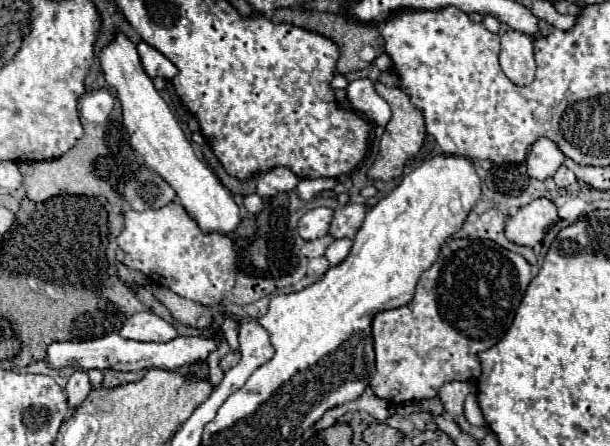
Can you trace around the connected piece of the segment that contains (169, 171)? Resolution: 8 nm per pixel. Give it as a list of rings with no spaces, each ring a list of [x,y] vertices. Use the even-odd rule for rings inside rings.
[[[119,35],[101,51],[99,57],[105,81],[115,89],[121,101],[123,125],[131,137],[131,147],[141,155],[145,165],[153,167],[175,189],[181,205],[189,211],[189,215],[205,233],[231,233],[241,223],[237,203],[233,201],[231,193],[219,183],[215,173],[193,153],[191,141],[187,139],[183,127],[155,89],[153,81],[145,75],[145,69],[141,67],[141,59],[137,55],[137,47],[125,35]]]

